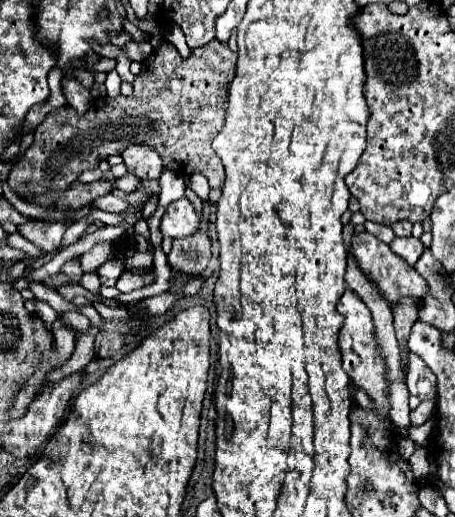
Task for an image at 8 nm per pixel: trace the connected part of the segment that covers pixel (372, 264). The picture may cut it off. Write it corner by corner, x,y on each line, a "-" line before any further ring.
363,231
359,235
353,235
353,255
359,261
361,269
379,285
381,293
385,295
385,299
389,303
405,297
405,295
413,295
413,297
423,297
427,293
427,283
425,279
421,279
421,275
417,275
417,271
413,267
407,265
407,261
403,257
399,257
397,253
391,251
391,247
383,241
379,241
375,235

